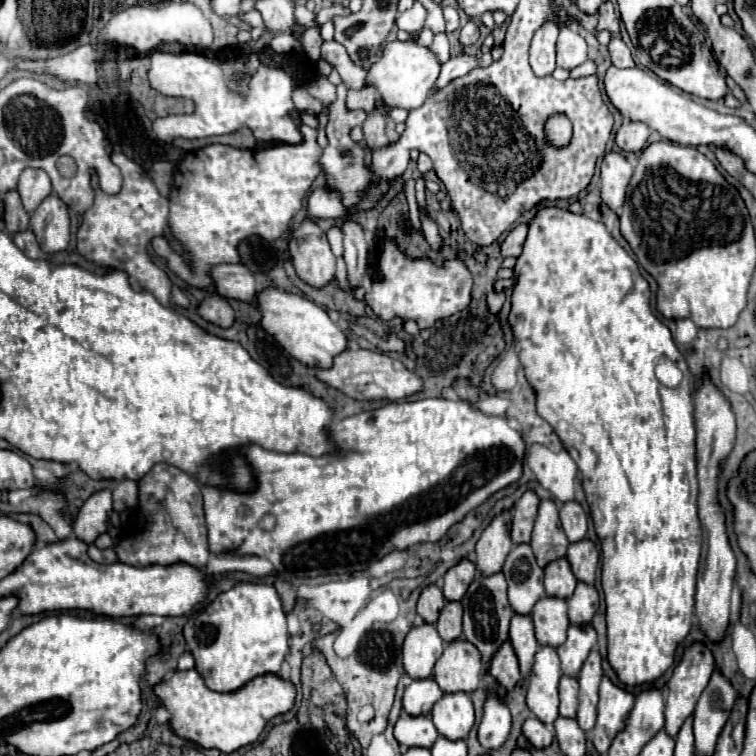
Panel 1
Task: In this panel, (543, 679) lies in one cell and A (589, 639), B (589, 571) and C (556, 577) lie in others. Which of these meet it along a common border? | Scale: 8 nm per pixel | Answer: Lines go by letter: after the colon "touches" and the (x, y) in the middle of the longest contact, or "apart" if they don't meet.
A: touches (559, 660)
B: apart
C: apart

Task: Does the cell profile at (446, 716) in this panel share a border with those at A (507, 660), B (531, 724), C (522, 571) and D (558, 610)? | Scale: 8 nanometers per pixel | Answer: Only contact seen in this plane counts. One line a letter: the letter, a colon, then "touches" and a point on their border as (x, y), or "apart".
A: apart
B: apart
C: apart
D: apart

